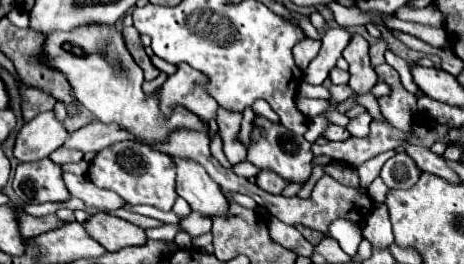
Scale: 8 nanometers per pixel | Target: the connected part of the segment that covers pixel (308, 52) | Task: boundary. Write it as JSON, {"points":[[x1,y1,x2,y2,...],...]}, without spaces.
{"points":[[310,38,296,42,296,46,292,48,292,54,294,54,294,60,296,60,296,64,298,64,300,70,306,70,308,64,310,64,310,60,314,58,314,54,318,54,318,44,320,42,310,40]]}

